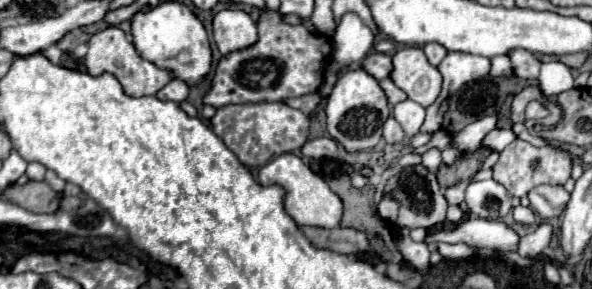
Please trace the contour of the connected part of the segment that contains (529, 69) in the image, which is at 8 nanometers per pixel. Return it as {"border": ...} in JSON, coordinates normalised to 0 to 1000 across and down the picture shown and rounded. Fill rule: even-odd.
{"border":[[[875,166],[875,173],[865,173],[858,194],[861,194],[861,215],[865,215],[865,235],[872,242],[872,263],[899,277],[912,256],[916,215],[899,180]]]}

